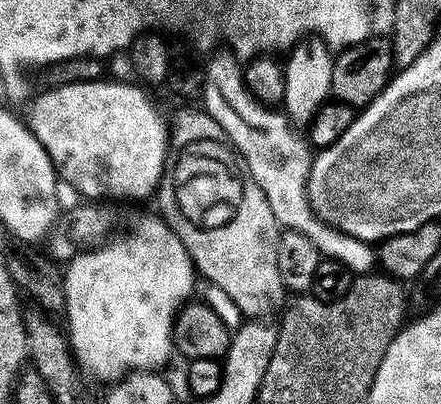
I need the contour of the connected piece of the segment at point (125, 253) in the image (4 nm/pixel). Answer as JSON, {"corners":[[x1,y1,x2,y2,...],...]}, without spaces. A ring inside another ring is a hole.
{"corners":[[158,215,147,216,144,220,139,220,135,224,132,232,127,232,124,236,108,239,106,242,92,247,90,250,83,250,80,256,72,255,68,262,67,268,63,272,63,289,65,290,65,317,67,316,67,330,65,336,71,345,72,353,77,361,78,367,87,372,92,372,99,380,114,382,123,379,124,376,136,370,159,370,162,364,170,356,173,356,173,329,175,318,179,314,179,309,192,299,195,292,195,280,197,281,197,271,195,263,191,261,191,255,187,252,186,243,181,239,178,232,170,224,164,222]]}

